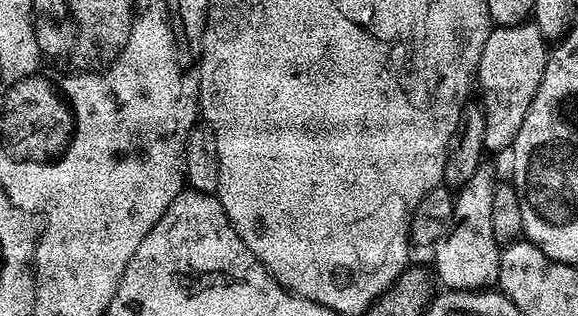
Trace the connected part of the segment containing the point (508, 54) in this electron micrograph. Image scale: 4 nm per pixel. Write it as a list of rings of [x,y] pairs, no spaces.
[[[523,23],[504,28],[497,26],[491,30],[488,39],[482,45],[482,54],[476,74],[476,85],[482,88],[480,104],[484,111],[483,150],[487,154],[509,150],[514,144],[524,115],[536,99],[540,79],[544,79],[548,43],[533,23]]]

